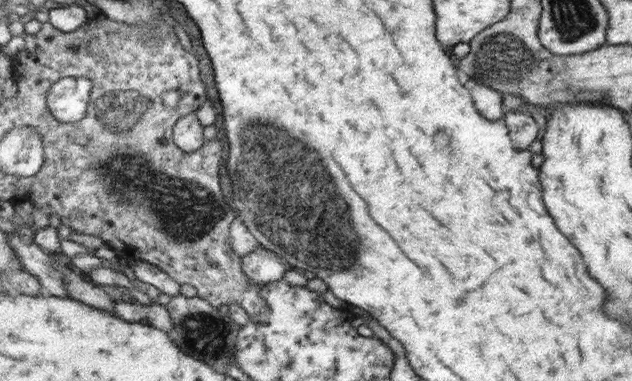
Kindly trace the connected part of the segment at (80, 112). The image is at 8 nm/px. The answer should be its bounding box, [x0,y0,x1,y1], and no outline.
[48,77,94,124]

